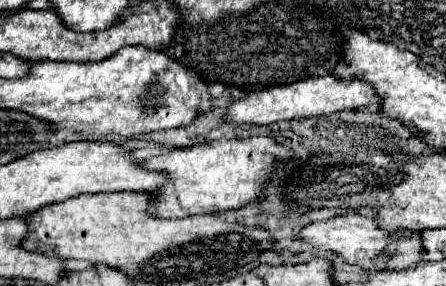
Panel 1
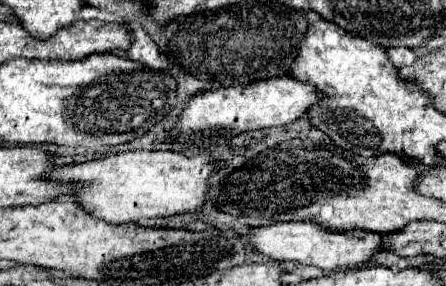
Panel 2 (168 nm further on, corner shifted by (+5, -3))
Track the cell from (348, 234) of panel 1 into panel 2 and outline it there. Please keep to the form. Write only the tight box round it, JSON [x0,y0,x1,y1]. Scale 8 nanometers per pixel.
[249,221,381,270]

